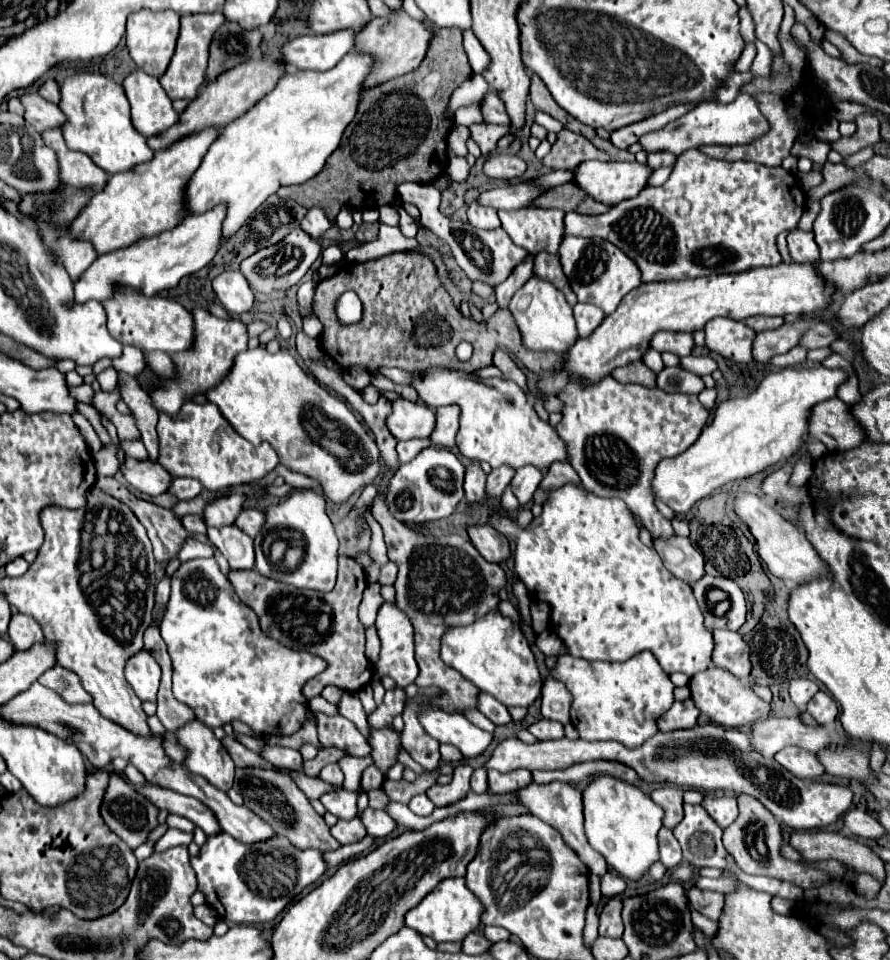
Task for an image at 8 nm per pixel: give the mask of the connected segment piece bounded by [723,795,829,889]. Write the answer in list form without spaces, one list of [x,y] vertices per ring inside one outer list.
[[[739,795],[737,799],[739,799],[739,817],[723,831],[723,845],[735,857],[735,863],[739,865],[741,871],[745,871],[749,875],[777,877],[777,879],[795,883],[803,889],[813,889],[813,887],[821,887],[823,883],[827,883],[829,877],[825,873],[781,857],[781,853],[779,853],[781,825],[775,819],[775,815],[769,809],[765,809],[765,805],[759,799],[755,799],[751,795]]]

